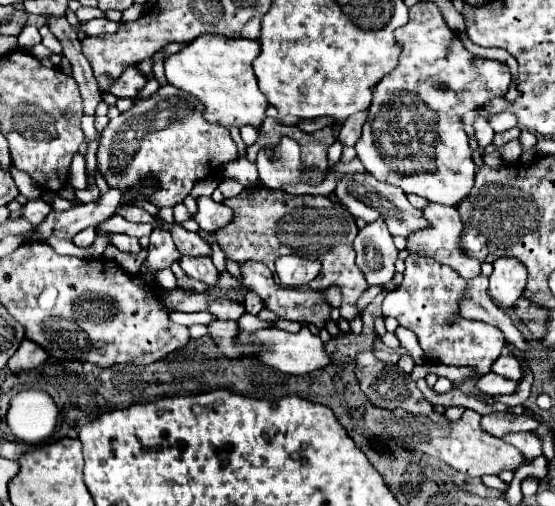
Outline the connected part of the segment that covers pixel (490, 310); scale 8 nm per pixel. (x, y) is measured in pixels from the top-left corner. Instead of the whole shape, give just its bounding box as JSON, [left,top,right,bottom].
[460,276,530,352]

